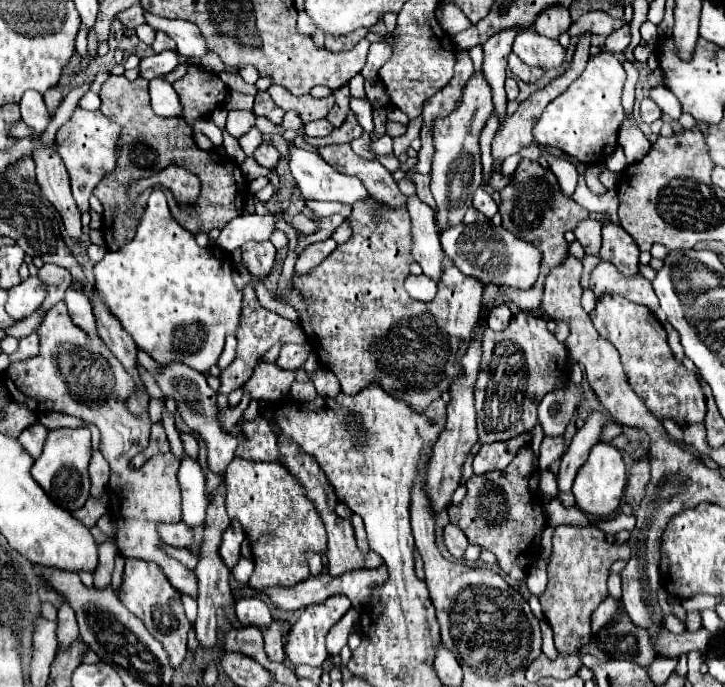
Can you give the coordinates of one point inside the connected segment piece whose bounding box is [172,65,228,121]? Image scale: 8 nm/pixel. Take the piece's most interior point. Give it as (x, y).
(198, 88)

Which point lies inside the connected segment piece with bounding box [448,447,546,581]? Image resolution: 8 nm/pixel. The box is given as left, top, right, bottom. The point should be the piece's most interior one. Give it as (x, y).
(499, 512)

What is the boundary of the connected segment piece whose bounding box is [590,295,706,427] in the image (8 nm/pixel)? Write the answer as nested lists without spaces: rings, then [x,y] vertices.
[[[602,295],[590,317],[598,333],[618,349],[632,389],[646,401],[648,409],[658,419],[668,417],[680,427],[704,421],[706,397],[702,387],[696,381],[696,375],[674,359],[666,343],[664,327],[648,307],[632,303],[622,295]]]

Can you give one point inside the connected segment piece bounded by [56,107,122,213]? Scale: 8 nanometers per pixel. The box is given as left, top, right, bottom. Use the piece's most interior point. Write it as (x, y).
(88, 144)

